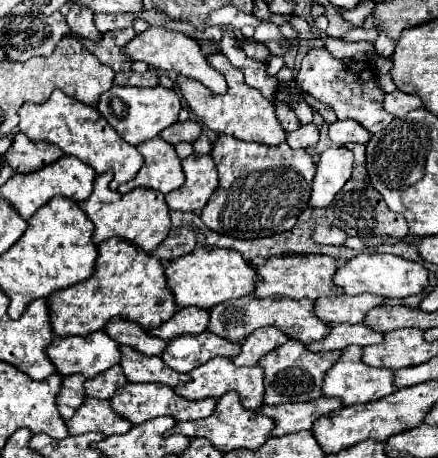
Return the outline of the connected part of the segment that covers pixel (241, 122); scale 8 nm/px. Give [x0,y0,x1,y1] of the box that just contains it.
[177,53,285,147]

